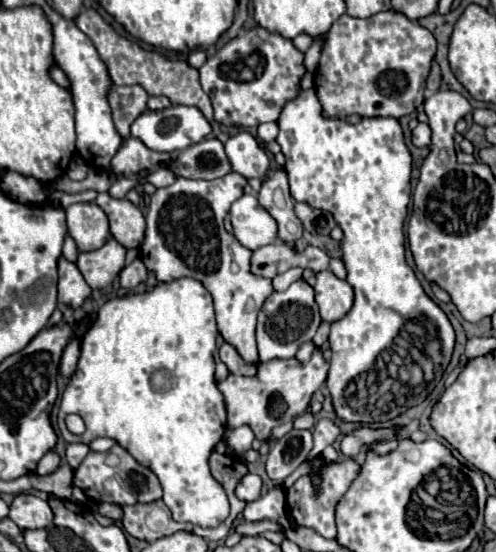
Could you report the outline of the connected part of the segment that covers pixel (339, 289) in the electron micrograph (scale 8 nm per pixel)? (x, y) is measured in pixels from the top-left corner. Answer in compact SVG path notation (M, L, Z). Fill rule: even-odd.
M324 269L316 273L316 303L320 307L320 315L324 321L332 323L342 319L354 301L354 291L348 285L348 281L338 279L332 271Z

